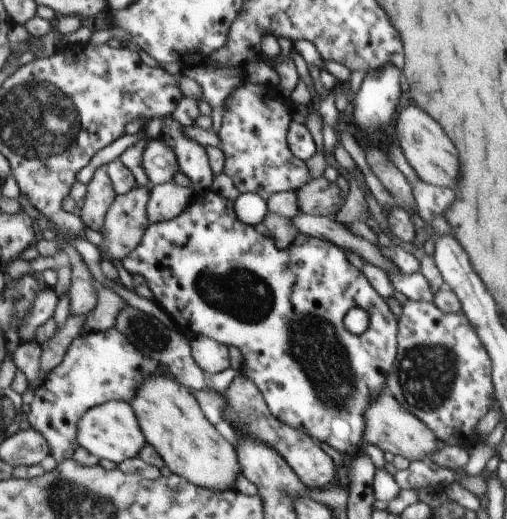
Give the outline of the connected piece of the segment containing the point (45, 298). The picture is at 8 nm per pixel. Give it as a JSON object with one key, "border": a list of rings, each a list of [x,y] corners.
{"border":[[[47,286],[47,289],[37,293],[35,303],[33,303],[31,311],[27,313],[27,317],[23,321],[23,327],[19,332],[20,344],[36,341],[37,329],[55,315],[57,303],[59,303],[59,295],[53,287]]]}

